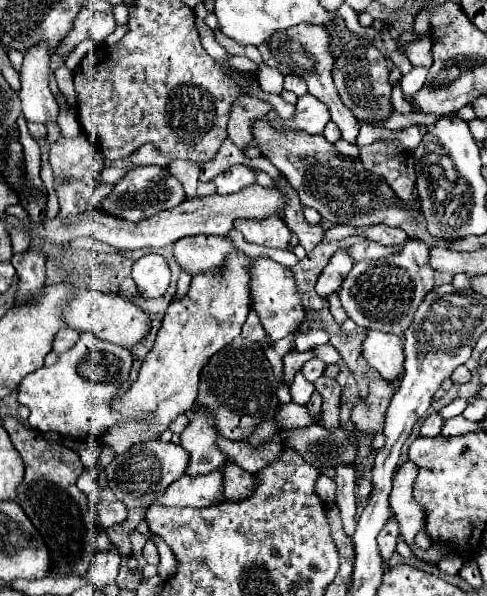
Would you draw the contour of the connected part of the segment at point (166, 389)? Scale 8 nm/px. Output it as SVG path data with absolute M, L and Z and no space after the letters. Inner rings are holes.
M237 252L229 256L225 270L219 278L193 276L187 296L169 304L167 314L157 332L155 344L147 358L143 360L137 382L133 382L131 388L121 398L113 400L113 408L121 412L125 424L109 428L109 432L103 436L103 442L107 446L113 446L117 454L125 452L129 446L137 442L157 440L159 434L167 430L169 422L175 420L177 414L183 414L193 408L201 368L215 352L219 352L223 346L227 346L241 334L241 326L249 316L247 266L249 258ZM151 414L153 418L149 420L149 424L137 424L137 420L147 420Z

